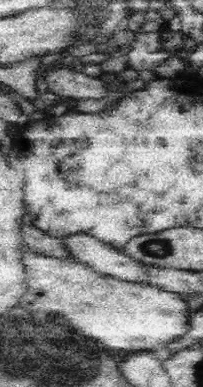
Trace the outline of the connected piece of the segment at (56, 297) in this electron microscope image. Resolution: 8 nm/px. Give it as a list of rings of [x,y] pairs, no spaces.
[[[32,222],[19,226],[22,244],[17,248],[26,283],[19,305],[30,312],[53,316],[66,314],[66,320],[82,334],[96,338],[115,352],[147,351],[158,342],[169,342],[187,332],[186,303],[176,292],[156,284],[122,280],[102,275],[84,263],[68,257],[59,237]]]

